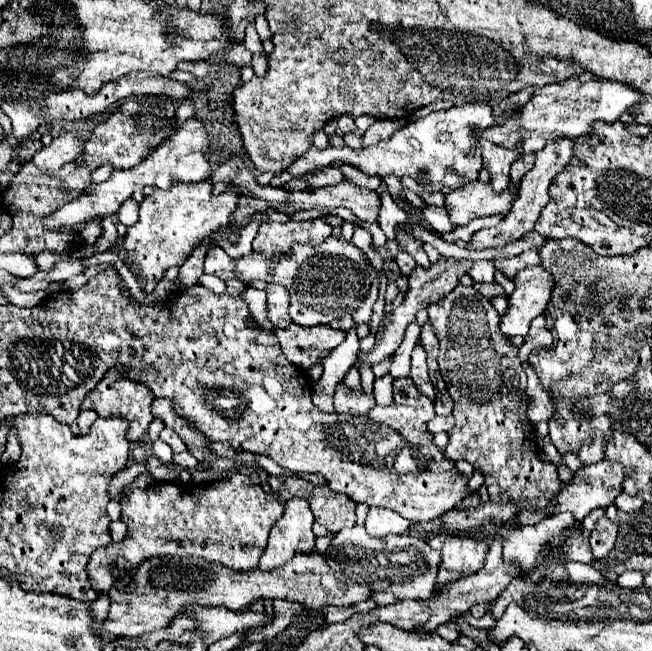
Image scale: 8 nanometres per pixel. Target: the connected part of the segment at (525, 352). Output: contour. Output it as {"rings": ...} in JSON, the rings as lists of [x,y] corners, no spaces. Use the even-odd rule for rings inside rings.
{"rings":[[[544,315],[536,317],[536,319],[530,323],[530,331],[528,331],[528,335],[524,337],[524,343],[522,343],[522,347],[520,347],[520,353],[518,353],[520,361],[522,361],[522,363],[528,361],[528,355],[530,355],[534,349],[550,347],[552,341],[554,341],[554,339],[552,339],[550,329],[546,327],[546,317],[544,317]]]}

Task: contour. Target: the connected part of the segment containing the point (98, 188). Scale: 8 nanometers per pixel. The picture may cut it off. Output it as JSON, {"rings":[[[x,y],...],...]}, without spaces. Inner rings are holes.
{"rings":[[[190,117],[170,139],[166,139],[156,151],[152,151],[140,165],[126,169],[126,171],[112,171],[110,179],[96,183],[96,185],[90,185],[84,195],[66,203],[56,213],[52,213],[48,219],[44,219],[44,225],[48,229],[58,229],[64,225],[92,221],[94,215],[100,215],[100,217],[112,215],[118,211],[118,207],[128,197],[132,197],[132,193],[142,191],[144,185],[168,189],[174,181],[186,181],[186,183],[202,181],[202,179],[210,177],[210,171],[212,171],[208,155],[210,155],[210,133],[206,131],[206,125],[198,117]]]}

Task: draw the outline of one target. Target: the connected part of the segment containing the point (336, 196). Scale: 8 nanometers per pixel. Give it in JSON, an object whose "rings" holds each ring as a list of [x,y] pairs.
{"rings":[[[340,183],[334,187],[316,189],[312,193],[296,193],[296,203],[302,209],[322,209],[322,207],[346,207],[360,221],[378,223],[380,197],[376,191],[356,187],[352,183]]]}

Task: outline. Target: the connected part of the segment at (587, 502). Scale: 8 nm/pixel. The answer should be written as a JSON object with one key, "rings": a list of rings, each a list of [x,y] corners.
{"rings":[[[602,459],[600,463],[594,463],[594,465],[588,465],[588,467],[582,467],[574,473],[572,481],[564,487],[564,491],[560,491],[560,495],[554,501],[554,507],[548,507],[548,509],[538,509],[538,511],[520,511],[518,517],[512,519],[512,523],[516,525],[534,525],[538,523],[540,519],[552,515],[552,513],[562,513],[562,511],[570,511],[574,515],[574,519],[584,519],[590,511],[598,509],[598,507],[608,507],[614,503],[614,499],[618,497],[618,493],[622,493],[622,483],[624,483],[624,467],[620,467],[620,463],[616,461],[608,461],[608,459]]]}

